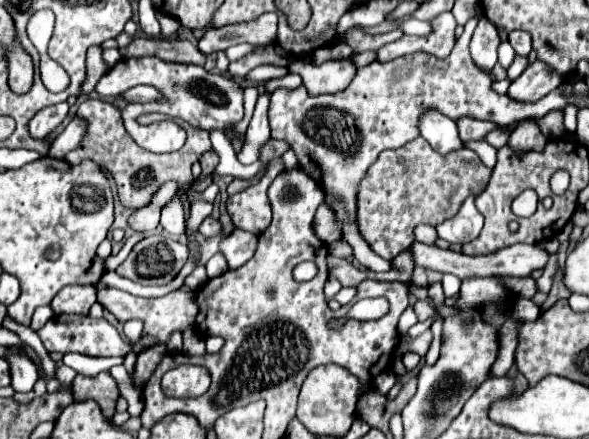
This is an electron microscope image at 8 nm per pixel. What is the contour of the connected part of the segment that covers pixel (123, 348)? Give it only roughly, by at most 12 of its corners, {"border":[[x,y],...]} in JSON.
{"border":[[54,315],[38,331],[48,351],[90,357],[132,347],[106,319]]}

